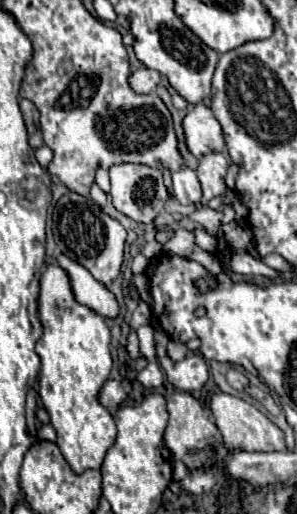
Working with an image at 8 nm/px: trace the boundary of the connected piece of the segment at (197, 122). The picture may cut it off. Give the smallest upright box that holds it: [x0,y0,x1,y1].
[183,103,225,157]

